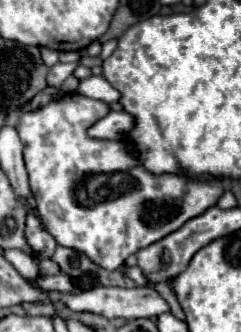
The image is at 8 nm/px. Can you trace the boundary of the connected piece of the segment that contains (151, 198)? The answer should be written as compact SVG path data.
M68 92L36 112L22 114L16 130L24 142L24 162L30 178L30 190L38 200L48 232L60 246L86 254L104 270L116 270L130 254L162 240L182 228L188 220L204 214L220 200L224 184L220 178L210 174L196 178L188 178L184 174L152 174L142 166L138 150L130 148L130 142L112 142L88 136L88 128L108 112L110 106L106 102L78 92Z

